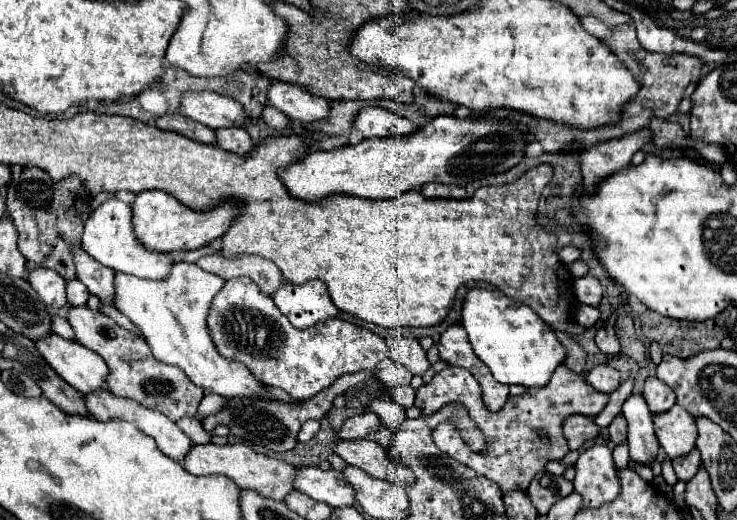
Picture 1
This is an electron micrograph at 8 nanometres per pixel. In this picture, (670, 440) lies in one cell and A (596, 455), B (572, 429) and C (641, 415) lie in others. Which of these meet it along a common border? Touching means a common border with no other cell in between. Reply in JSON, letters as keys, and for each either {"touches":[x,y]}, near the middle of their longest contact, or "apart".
{"A":"apart","B":"apart","C":{"touches":[654,432]}}

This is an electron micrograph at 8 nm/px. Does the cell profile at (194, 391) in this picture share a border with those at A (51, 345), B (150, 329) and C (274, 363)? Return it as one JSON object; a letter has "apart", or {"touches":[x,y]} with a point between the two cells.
{"A":{"touches":[98,355]},"B":{"touches":[171,364]},"C":"apart"}

